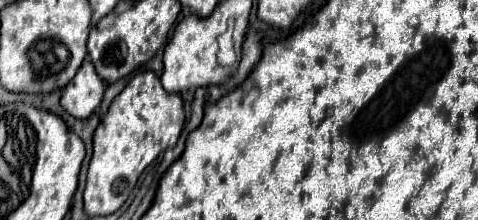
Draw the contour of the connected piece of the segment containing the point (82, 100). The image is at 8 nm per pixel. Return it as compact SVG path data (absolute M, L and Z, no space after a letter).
M85 61L77 75L65 85L61 95L63 109L75 119L87 119L101 103L105 91L103 79L95 73L91 61Z

